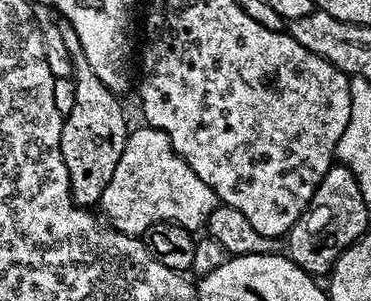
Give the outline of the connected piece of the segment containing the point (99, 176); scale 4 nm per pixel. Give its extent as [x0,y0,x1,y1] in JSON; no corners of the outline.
[61,22,128,209]

